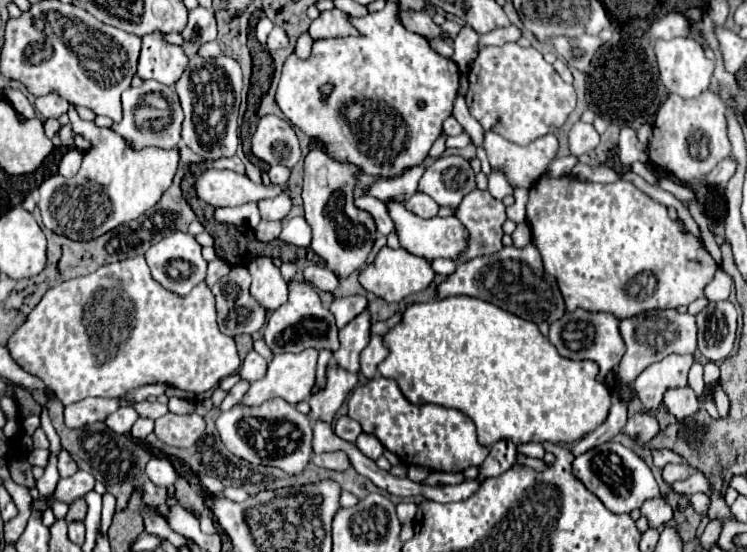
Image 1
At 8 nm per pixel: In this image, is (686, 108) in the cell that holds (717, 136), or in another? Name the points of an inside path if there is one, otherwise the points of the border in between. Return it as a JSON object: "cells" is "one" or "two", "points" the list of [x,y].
{"cells":"one","points":[[700,121]]}

